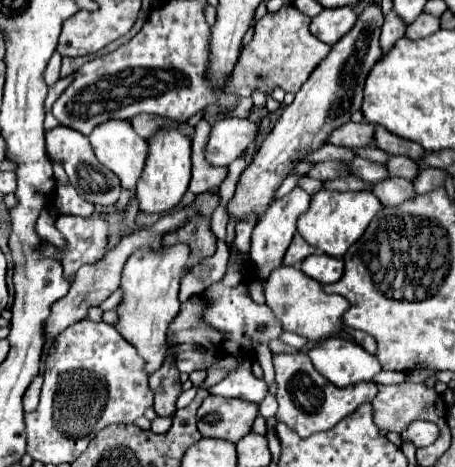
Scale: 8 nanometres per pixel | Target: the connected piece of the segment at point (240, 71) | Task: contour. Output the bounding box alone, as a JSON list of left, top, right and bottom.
[231,5,331,97]

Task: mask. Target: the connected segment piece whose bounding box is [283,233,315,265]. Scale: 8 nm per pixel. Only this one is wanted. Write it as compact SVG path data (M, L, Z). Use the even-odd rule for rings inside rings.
M295 233L293 241L291 241L291 245L283 257L283 265L299 265L311 253L315 253L315 249L299 233Z

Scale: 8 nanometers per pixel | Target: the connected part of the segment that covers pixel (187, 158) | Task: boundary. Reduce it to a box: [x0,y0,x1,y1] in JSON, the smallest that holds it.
[137,133,191,213]

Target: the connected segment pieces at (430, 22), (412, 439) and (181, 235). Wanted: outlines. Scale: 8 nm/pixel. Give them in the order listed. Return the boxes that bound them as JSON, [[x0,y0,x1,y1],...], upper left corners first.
[[405,13,439,41],[401,421,439,449],[163,221,215,273]]

